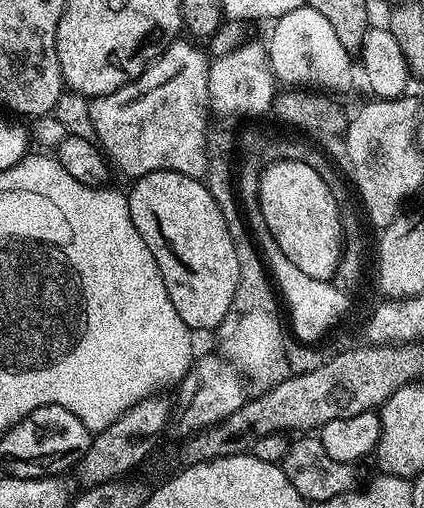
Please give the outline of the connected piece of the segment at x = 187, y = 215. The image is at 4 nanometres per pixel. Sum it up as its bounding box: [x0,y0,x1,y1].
[126,170,238,330]

